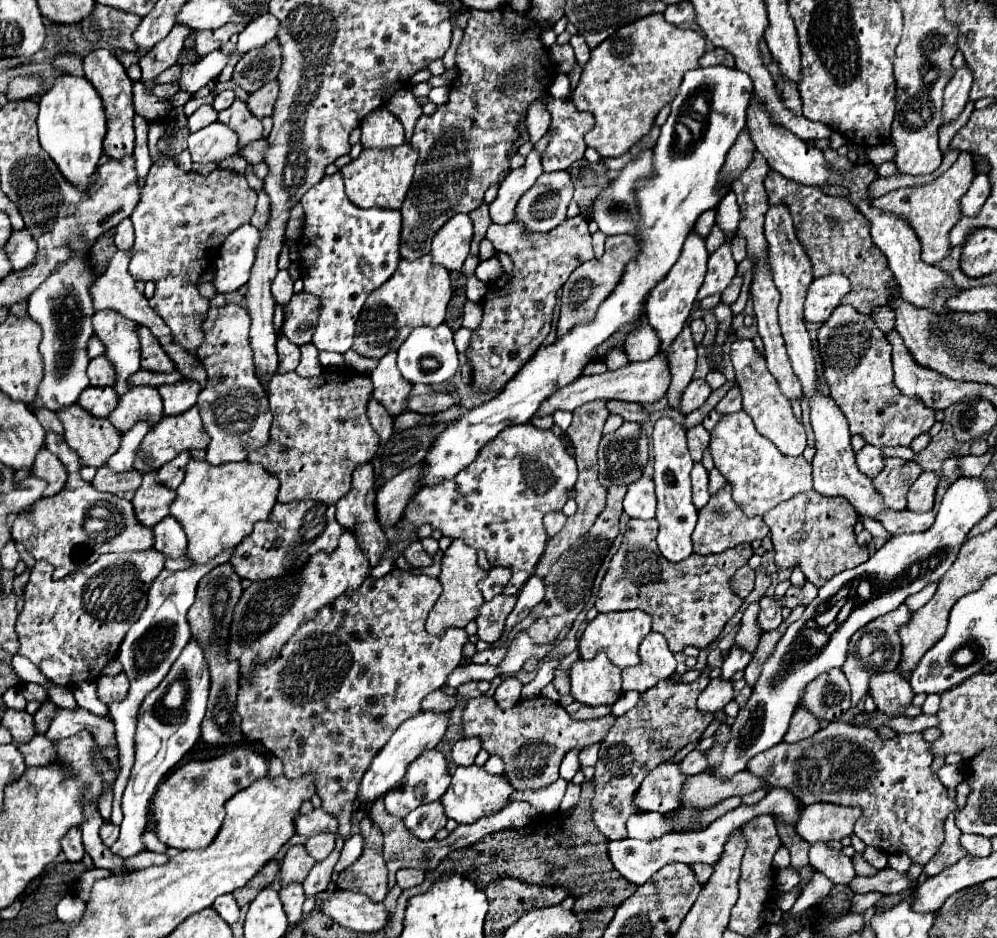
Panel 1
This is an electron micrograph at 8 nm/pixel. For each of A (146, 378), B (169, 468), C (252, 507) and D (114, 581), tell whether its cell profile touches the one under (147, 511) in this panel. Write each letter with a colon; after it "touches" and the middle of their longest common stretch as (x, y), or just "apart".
A: apart
B: touches (163, 483)
C: touches (171, 502)
D: apart

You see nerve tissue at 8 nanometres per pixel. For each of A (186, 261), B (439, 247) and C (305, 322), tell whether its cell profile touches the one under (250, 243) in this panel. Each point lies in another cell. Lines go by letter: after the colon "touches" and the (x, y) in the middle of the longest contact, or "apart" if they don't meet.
A: touches (225, 239)
B: apart
C: apart

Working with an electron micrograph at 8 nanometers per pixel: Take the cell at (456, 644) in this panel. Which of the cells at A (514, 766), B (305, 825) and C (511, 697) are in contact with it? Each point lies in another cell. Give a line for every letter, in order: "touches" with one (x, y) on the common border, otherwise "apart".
A: apart
B: touches (331, 815)
C: apart

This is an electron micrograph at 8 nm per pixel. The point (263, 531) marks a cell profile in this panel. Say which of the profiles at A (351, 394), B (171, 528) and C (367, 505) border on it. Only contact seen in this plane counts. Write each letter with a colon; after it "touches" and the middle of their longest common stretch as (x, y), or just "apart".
A: touches (306, 499)
B: apart
C: touches (337, 519)

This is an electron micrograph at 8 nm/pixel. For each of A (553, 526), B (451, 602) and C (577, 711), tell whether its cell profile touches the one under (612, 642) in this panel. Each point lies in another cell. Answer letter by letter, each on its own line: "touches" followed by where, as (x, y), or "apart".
A: apart
B: apart
C: apart

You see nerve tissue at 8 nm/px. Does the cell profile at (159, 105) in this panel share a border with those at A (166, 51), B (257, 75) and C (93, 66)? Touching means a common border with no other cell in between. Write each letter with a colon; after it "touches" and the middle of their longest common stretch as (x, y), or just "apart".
A: touches (144, 85)
B: apart
C: touches (132, 99)

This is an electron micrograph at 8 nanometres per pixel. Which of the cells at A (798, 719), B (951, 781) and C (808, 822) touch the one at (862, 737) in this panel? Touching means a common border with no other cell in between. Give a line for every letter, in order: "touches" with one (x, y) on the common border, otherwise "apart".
A: touches (802, 739)
B: touches (941, 781)
C: touches (839, 805)

